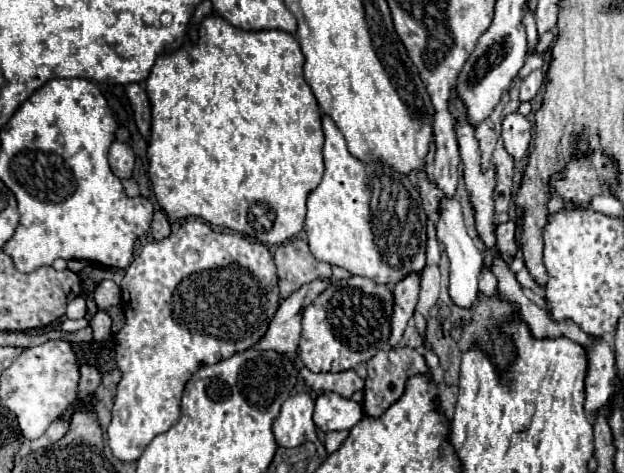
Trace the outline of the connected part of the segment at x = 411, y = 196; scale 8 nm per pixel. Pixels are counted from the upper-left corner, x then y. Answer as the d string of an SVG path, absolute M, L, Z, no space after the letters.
M324 115L324 177L322 183L308 197L308 215L306 215L306 237L310 245L310 253L324 263L342 267L352 275L366 277L376 285L396 285L406 279L410 273L422 273L426 267L426 223L428 213L422 205L422 197L418 187L406 175L398 175L390 171L390 167L382 163L362 163L354 159L348 149L344 135L334 125L334 121Z

